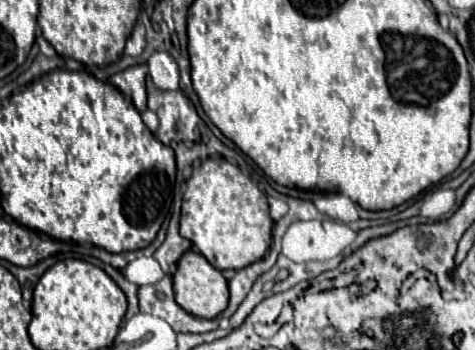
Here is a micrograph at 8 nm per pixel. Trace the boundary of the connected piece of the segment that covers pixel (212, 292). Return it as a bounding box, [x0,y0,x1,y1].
[172,249,228,319]

